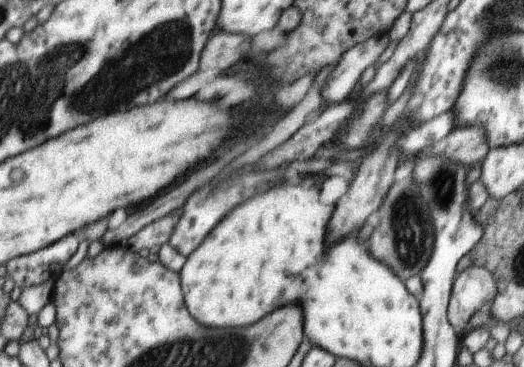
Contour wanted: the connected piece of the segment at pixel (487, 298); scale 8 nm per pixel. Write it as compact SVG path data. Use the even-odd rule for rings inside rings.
M483 266L468 267L457 275L458 285L453 285L454 301L449 301L449 321L454 321L454 328L462 329L463 338L470 329L470 321L494 304L498 283L491 271Z

